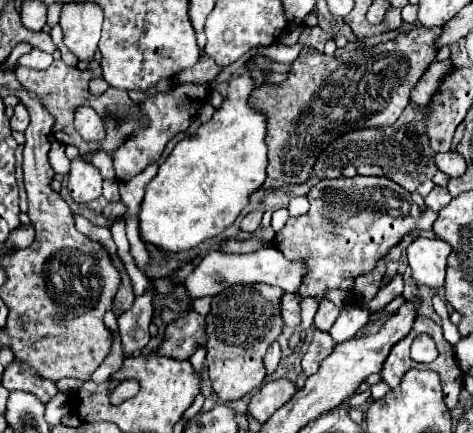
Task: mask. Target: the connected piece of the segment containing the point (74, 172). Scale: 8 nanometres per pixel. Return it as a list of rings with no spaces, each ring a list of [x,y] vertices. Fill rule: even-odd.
[[[81,157],[71,161],[67,189],[77,203],[89,203],[101,195],[101,173]]]

